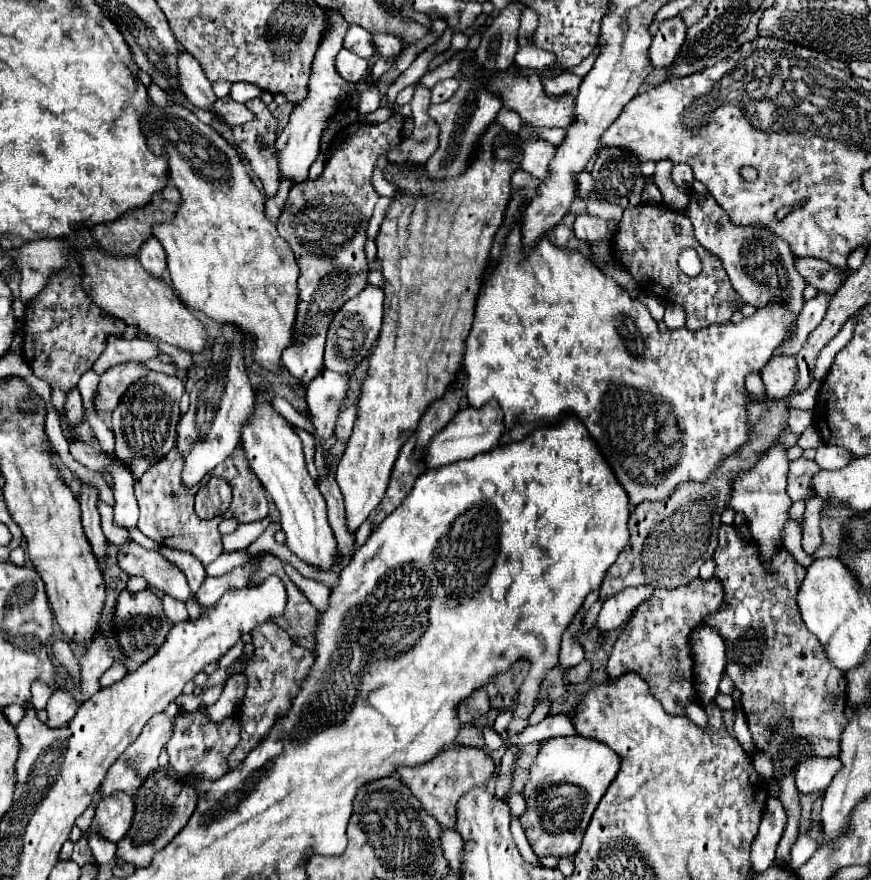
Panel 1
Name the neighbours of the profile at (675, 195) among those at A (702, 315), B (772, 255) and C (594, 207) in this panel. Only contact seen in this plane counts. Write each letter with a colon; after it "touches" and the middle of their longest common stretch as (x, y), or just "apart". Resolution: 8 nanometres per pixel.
A: touches (672, 209)
B: touches (688, 200)
C: apart

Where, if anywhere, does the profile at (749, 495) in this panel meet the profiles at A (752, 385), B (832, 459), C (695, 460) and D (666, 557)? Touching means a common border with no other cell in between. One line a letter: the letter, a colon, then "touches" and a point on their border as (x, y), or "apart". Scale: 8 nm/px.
A: apart
B: apart
C: apart
D: touches (748, 469)

